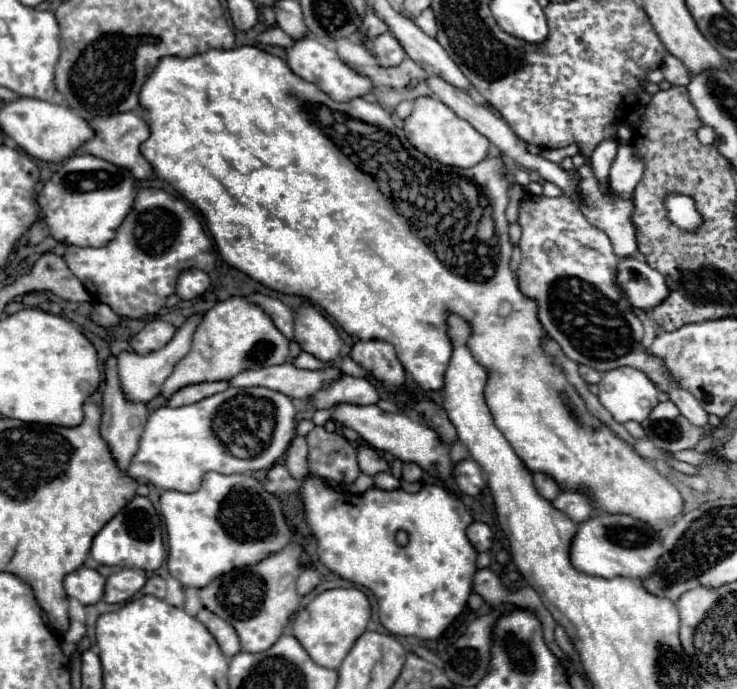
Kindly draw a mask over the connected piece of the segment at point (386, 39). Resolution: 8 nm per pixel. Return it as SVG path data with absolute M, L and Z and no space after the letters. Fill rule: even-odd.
M388 32L386 34L380 34L378 38L372 40L374 42L374 54L376 54L376 62L382 66L382 68L392 68L392 66L398 66L406 54L402 50L402 46L398 44L398 40L394 36L390 36Z

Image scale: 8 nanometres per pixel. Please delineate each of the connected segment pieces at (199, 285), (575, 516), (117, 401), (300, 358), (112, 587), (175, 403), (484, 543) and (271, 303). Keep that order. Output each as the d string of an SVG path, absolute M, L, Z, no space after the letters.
M190 268L178 276L176 296L182 300L192 300L192 298L198 298L200 294L204 294L208 290L208 286L210 286L210 276L202 270Z
M560 492L558 498L552 500L552 506L556 510L564 512L576 524L584 522L594 512L592 506L590 506L590 500L584 494L578 494L578 492Z
M110 356L106 362L106 388L104 388L104 404L102 404L102 426L100 426L100 434L104 438L104 442L110 448L110 454L116 462L116 466L126 472L132 456L138 450L138 440L140 434L144 430L146 418L148 418L148 406L146 404L132 404L124 398L120 382L118 382L118 374L116 374L116 358Z
M300 352L296 358L290 360L292 366L298 366L298 368L308 368L308 370L318 370L318 368L324 368L322 362L318 362L314 356L310 356L308 352Z
M124 568L114 572L108 582L106 582L106 590L104 590L104 602L108 604L120 604L130 600L146 582L146 574L134 568Z
M202 382L202 384L192 384L192 386L184 386L182 390L178 390L170 400L168 404L172 408L178 408L178 406L186 406L186 404L194 404L194 402L200 402L202 398L208 398L212 394L218 394L222 390L228 390L230 384L228 382Z
M472 522L466 528L466 536L470 540L470 544L476 548L476 552L486 552L492 546L492 532L486 524L482 522Z
M250 294L246 298L250 298L250 302L258 302L258 306L262 306L262 310L266 310L266 314L270 314L274 326L278 326L278 330L282 330L282 334L288 340L294 338L294 314L286 304L282 304L276 298L262 296L262 294Z

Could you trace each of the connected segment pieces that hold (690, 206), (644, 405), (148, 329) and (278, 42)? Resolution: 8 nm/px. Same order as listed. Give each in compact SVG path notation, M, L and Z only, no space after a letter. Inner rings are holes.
M670 192L664 198L664 208L674 226L678 226L684 232L696 232L702 226L702 214L696 208L696 202L678 192Z
M620 366L602 374L598 382L600 404L620 424L630 420L644 420L650 410L660 402L658 388L640 370Z
M154 320L154 322L148 322L144 326L144 330L138 332L130 340L130 346L136 354L150 354L150 352L156 352L162 346L166 346L166 342L170 342L170 338L174 338L174 334L176 334L176 328L172 324Z
M274 27L272 30L259 34L256 41L259 44L274 45L283 48L290 47L294 42L294 40L284 33L279 27Z

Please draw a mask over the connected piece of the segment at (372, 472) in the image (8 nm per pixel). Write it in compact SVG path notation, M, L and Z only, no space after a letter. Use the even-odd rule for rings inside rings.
M362 446L358 450L358 464L360 464L360 470L368 476L376 476L376 474L388 470L388 462L384 458L380 458L374 448L368 448L368 446Z

